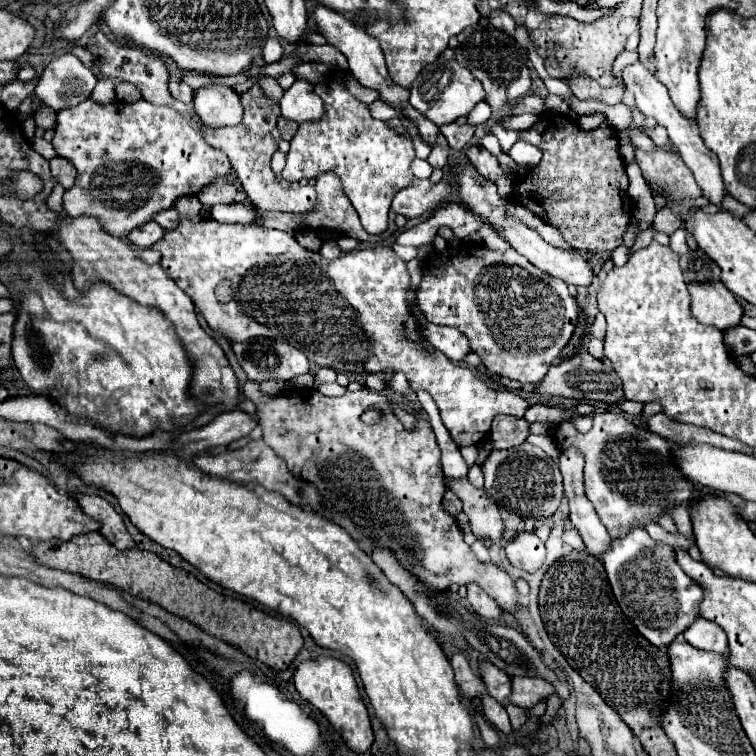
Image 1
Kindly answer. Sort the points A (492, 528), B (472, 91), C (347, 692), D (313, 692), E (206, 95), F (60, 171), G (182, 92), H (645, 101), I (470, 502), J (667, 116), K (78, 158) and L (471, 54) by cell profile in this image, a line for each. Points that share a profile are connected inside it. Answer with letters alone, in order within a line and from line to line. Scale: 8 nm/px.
A I
B
C D
E
F
G
H J
K
L

